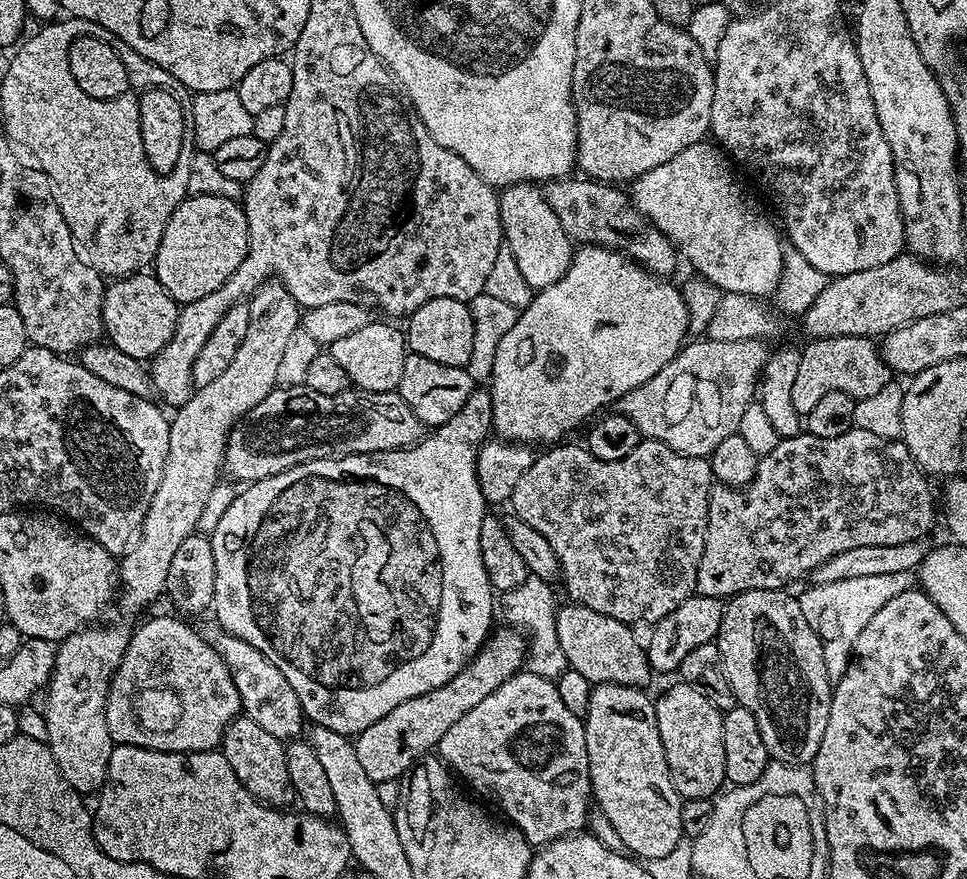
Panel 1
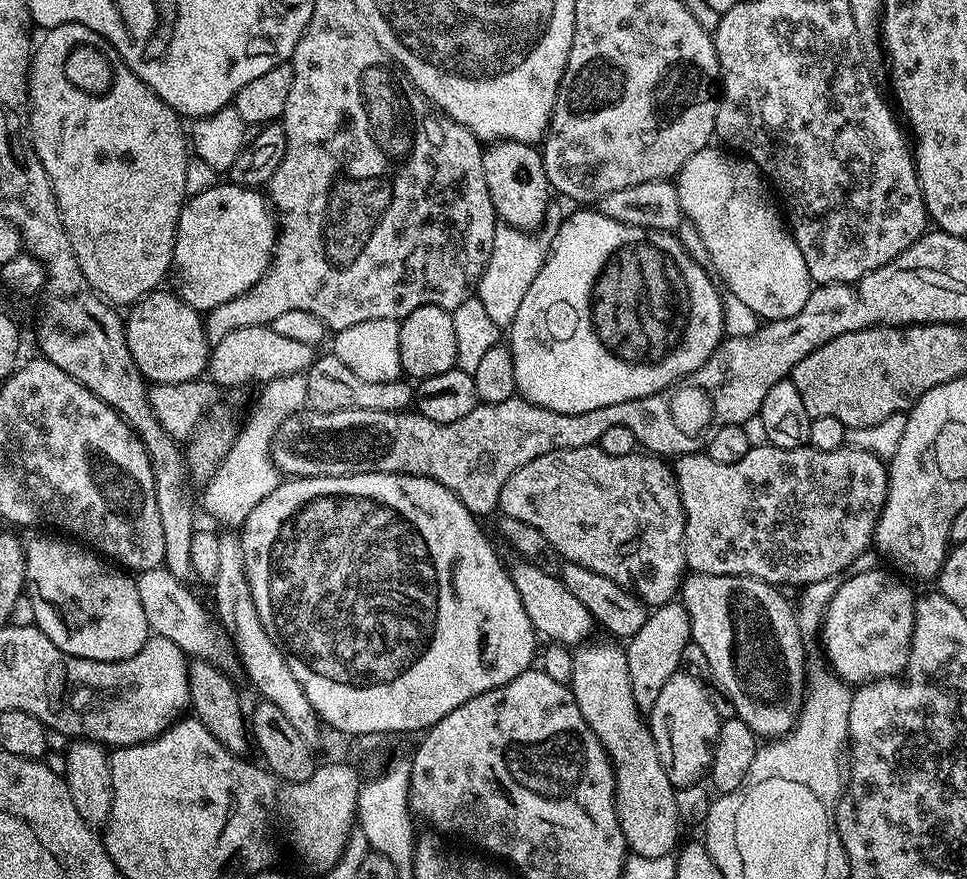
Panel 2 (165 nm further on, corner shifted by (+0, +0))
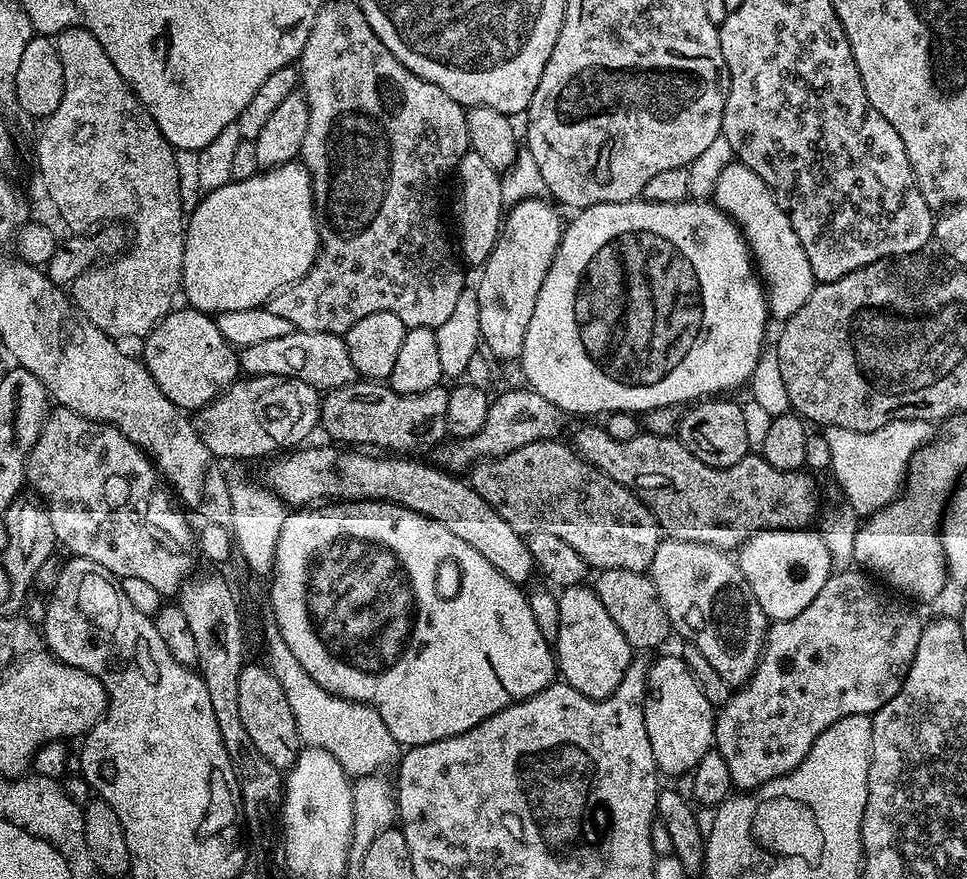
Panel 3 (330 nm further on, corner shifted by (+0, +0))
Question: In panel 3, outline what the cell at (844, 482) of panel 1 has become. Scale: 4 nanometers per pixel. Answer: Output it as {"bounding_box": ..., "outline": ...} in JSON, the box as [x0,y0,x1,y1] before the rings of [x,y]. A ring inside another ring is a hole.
{"bounding_box":[570,424,818,553],"outline":[[[592,424],[578,429],[570,439],[570,444],[586,462],[614,478],[614,482],[632,489],[640,501],[656,515],[661,533],[674,540],[702,542],[706,546],[731,553],[756,532],[768,529],[807,529],[812,524],[811,520],[815,521],[818,516],[816,484],[812,481],[815,479],[804,470],[778,470],[770,466],[770,462],[766,462],[760,454],[744,456],[742,462],[729,468],[711,468],[706,462],[694,458],[694,454],[690,454],[690,450],[686,450],[678,438],[641,434],[638,438],[630,438],[630,442],[614,442],[614,438],[610,438],[602,426],[596,425],[595,428]]]}

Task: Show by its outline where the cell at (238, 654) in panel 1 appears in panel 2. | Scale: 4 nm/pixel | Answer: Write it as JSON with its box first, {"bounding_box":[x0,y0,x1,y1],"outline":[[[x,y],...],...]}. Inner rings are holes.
{"bounding_box":[135,566,212,658],"outline":[[[163,566],[151,568],[135,577],[138,586],[138,599],[146,614],[149,629],[162,638],[170,638],[189,657],[204,658],[212,648],[212,628],[199,600],[188,590],[185,581],[174,578],[170,570]]]}

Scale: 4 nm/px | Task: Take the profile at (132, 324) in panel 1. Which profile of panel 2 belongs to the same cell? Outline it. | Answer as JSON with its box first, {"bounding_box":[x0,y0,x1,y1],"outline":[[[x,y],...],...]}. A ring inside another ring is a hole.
{"bounding_box":[124,291,210,384],"outline":[[[164,291],[149,292],[127,309],[124,333],[130,346],[130,354],[145,381],[152,384],[173,384],[201,379],[208,367],[210,351],[201,313],[180,299],[175,291]]]}

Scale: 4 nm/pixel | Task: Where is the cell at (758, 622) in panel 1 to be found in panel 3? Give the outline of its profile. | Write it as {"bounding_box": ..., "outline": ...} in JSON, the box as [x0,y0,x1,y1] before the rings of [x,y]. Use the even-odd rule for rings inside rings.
{"bounding_box":[650,538,770,686],"outline":[[[671,538],[661,539],[658,550],[654,552],[654,562],[650,575],[656,582],[656,589],[668,621],[679,635],[687,638],[691,644],[702,650],[706,662],[726,678],[726,682],[733,686],[743,686],[754,674],[764,652],[764,639],[768,637],[770,621],[762,606],[754,596],[754,591],[747,584],[746,578],[737,561],[721,548],[706,546],[702,542],[682,542]]]}

